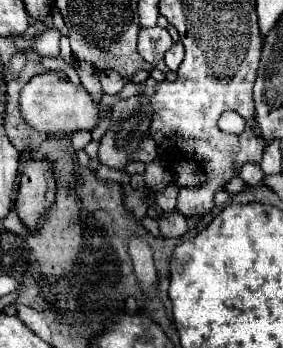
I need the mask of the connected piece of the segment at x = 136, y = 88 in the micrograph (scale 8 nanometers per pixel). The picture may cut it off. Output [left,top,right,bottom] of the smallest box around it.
[118,83,155,99]

